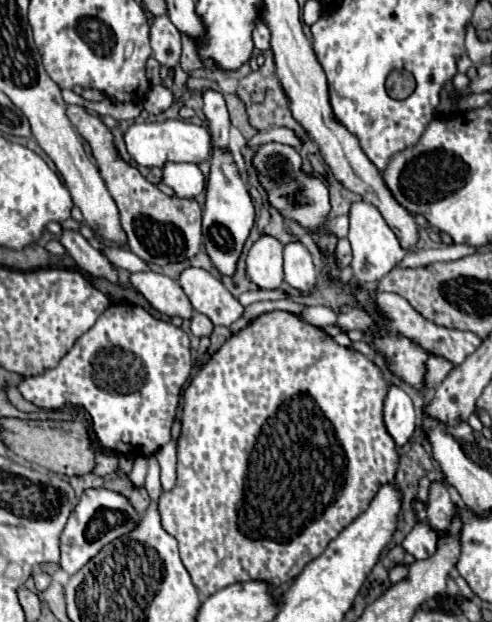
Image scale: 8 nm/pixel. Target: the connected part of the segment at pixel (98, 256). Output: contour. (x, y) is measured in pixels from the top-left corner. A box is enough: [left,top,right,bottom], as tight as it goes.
[60,230,118,283]

